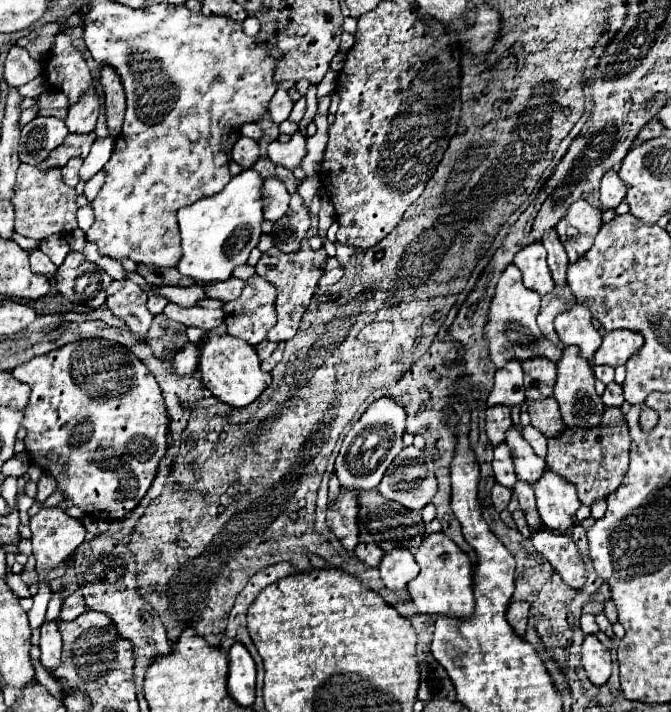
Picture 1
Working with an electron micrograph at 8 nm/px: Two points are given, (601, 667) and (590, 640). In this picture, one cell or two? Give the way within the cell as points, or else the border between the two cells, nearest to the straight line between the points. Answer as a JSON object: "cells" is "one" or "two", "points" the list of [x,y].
{"cells":"one","points":[[592,658]]}

